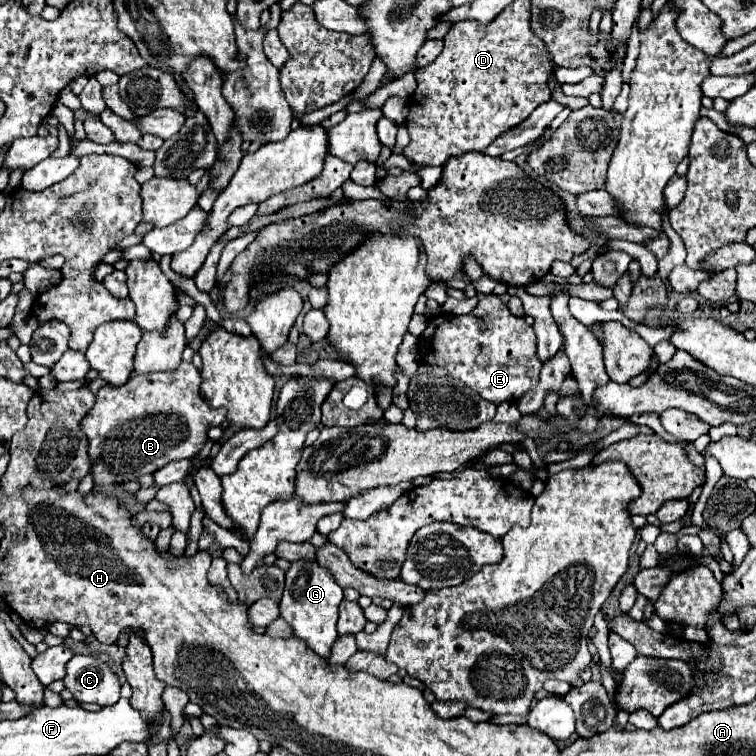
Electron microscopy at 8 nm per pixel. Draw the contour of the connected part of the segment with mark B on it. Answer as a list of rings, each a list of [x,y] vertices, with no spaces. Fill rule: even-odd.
[[[182,362],[174,372],[152,372],[146,376],[130,376],[122,388],[102,386],[96,394],[96,404],[82,418],[82,432],[88,438],[88,456],[92,460],[92,478],[94,486],[122,484],[140,478],[142,474],[152,474],[158,468],[198,454],[206,442],[206,430],[210,426],[220,426],[226,420],[226,410],[214,410],[200,398],[200,372],[192,362]]]

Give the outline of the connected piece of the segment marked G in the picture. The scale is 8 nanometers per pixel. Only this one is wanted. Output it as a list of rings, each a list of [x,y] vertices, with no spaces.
[[[298,560],[292,562],[290,570],[286,572],[286,588],[280,600],[280,618],[284,618],[292,626],[296,638],[308,640],[308,648],[312,652],[316,652],[320,658],[328,658],[332,644],[338,638],[336,622],[342,598],[342,588],[336,584],[334,576],[326,572],[326,568],[316,562]]]

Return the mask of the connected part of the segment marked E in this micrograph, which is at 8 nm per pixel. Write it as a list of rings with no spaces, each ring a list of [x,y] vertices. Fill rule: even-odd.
[[[494,294],[482,296],[470,314],[456,316],[440,312],[432,316],[418,338],[418,346],[422,362],[444,368],[450,376],[462,380],[494,404],[516,404],[518,396],[524,396],[538,384],[538,372],[542,368],[536,354],[534,328],[524,318],[514,316],[504,300]]]

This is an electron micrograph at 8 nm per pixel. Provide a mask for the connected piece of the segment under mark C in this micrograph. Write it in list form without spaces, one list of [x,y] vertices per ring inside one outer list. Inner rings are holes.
[[[76,654],[66,664],[66,690],[82,704],[110,706],[120,698],[120,682],[116,674],[94,656]]]

